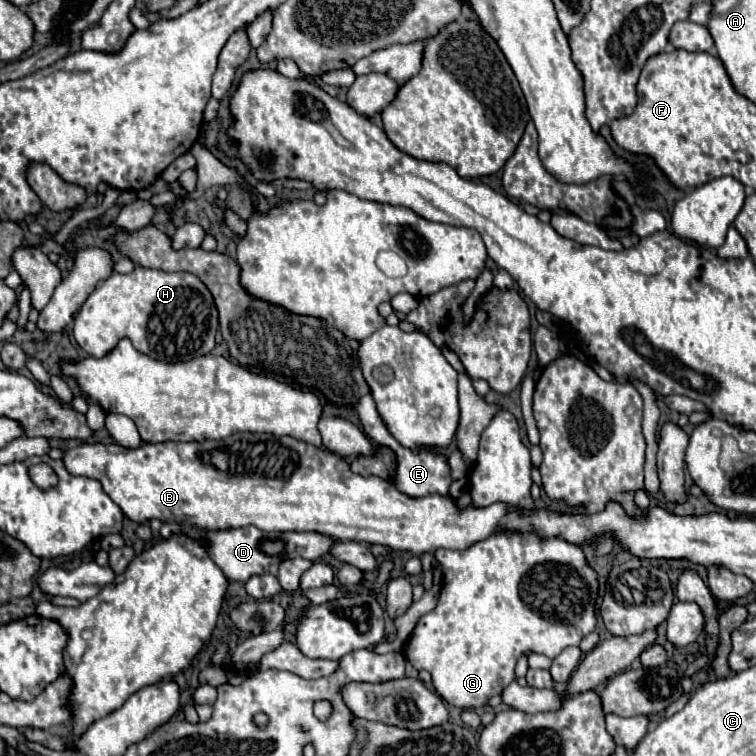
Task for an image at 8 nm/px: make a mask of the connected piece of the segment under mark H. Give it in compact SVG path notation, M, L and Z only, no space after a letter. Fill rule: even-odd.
M137 267L127 275L113 273L97 285L75 317L73 335L79 347L95 359L113 351L127 337L143 355L165 363L179 363L209 355L215 349L217 327L213 295L195 275Z

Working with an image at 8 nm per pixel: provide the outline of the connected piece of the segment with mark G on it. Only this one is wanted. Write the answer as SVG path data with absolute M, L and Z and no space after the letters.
M497 529L493 535L489 535L487 539L483 541L477 541L473 543L471 547L463 549L463 551L447 551L447 549L437 549L435 551L435 559L439 561L441 565L441 571L443 571L443 583L441 583L441 595L439 595L439 603L437 607L423 615L413 633L409 635L405 647L403 647L403 653L405 653L405 659L417 669L425 669L433 675L433 687L435 691L441 695L443 701L447 701L449 705L457 707L457 709L479 709L479 707L485 707L487 701L493 697L493 695L499 695L515 677L515 663L517 659L531 651L531 653L541 653L541 655L547 655L549 659L555 659L565 647L569 645L579 645L579 641L589 635L593 629L595 629L595 599L597 599L597 575L595 571L587 565L585 561L585 555L583 551L577 547L577 545L571 545L567 543L565 539L561 537L541 537L537 533L519 533L519 531L509 531L509 529Z

